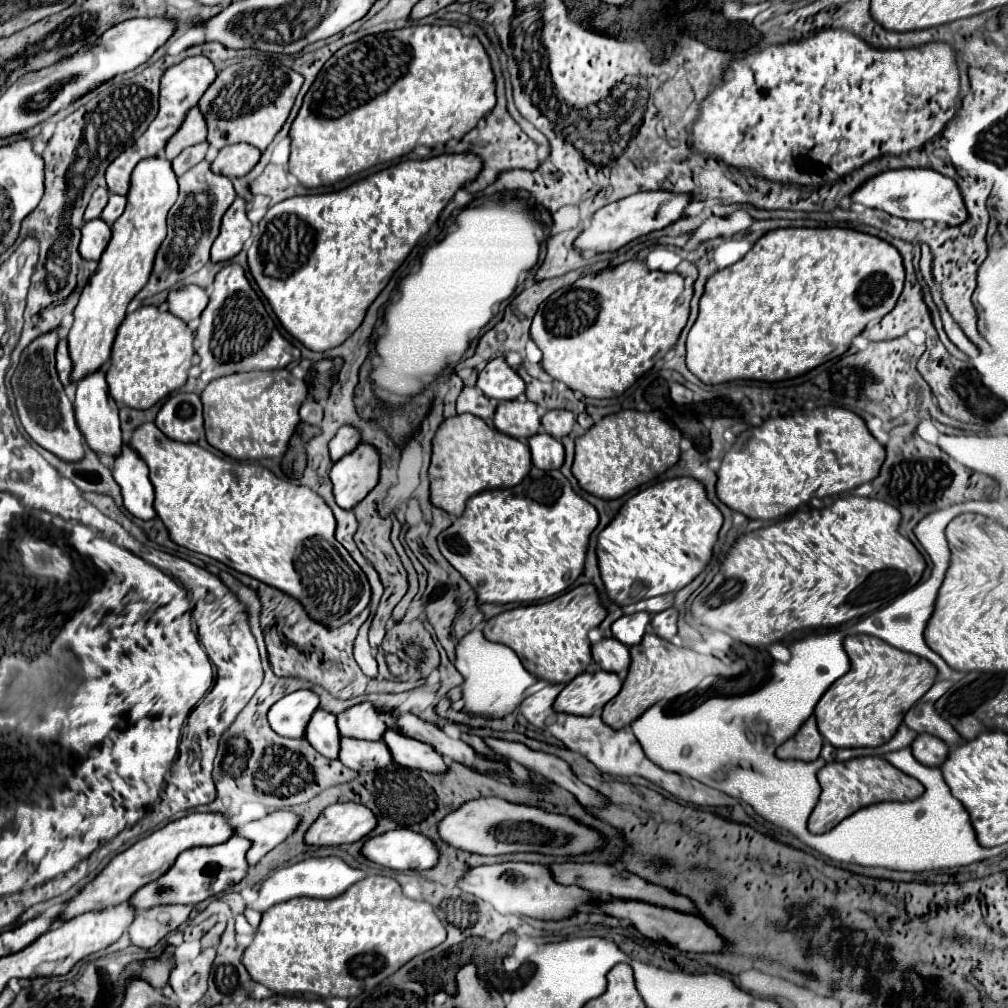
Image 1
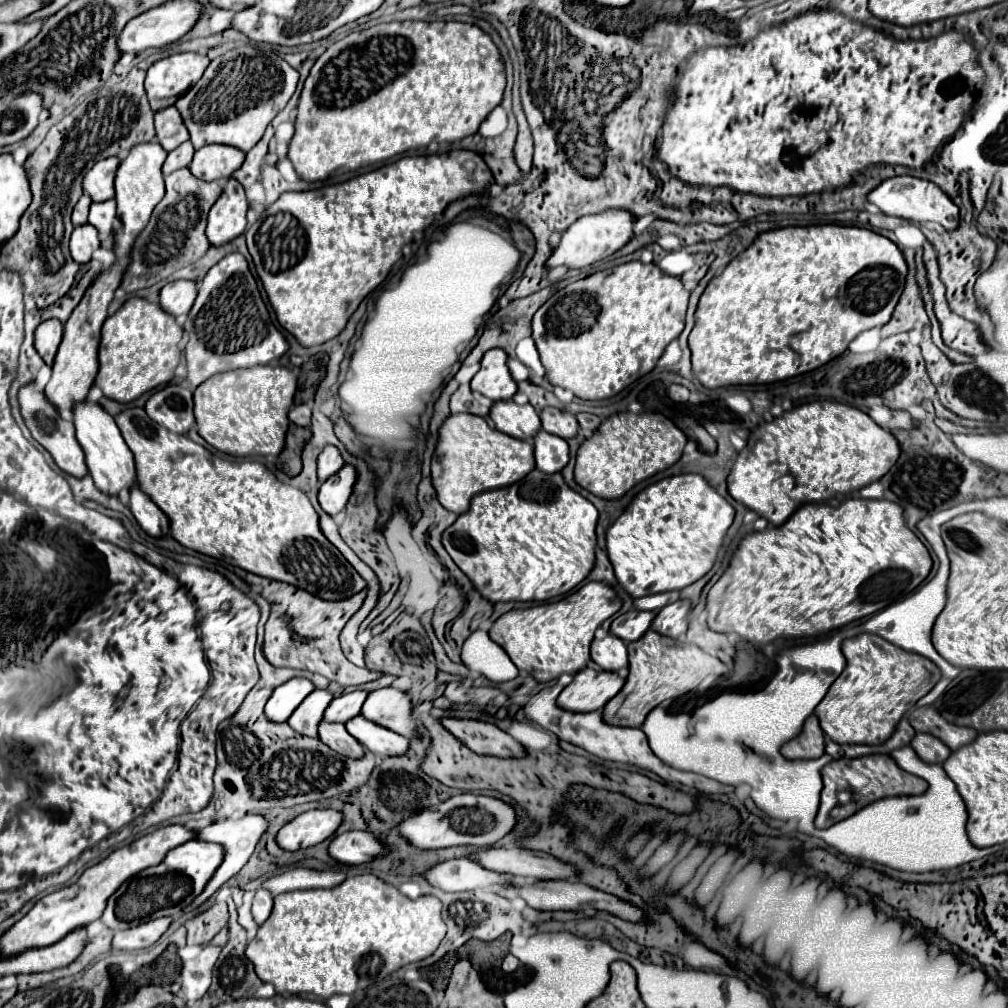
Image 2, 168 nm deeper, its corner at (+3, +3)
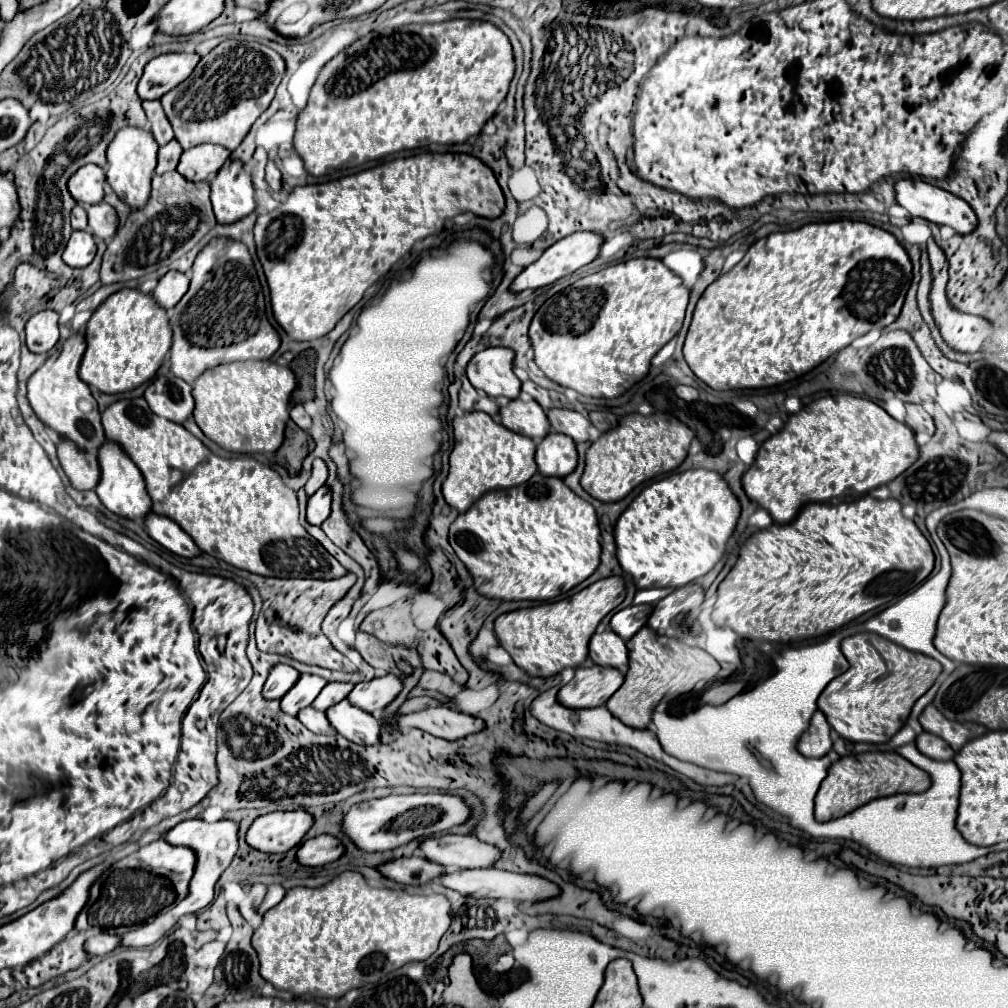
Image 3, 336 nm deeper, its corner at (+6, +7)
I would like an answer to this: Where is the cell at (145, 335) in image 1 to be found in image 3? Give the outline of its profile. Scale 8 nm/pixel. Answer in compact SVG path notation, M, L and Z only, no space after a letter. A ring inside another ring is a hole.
M123 288L111 294L87 322L87 350L83 354L79 376L105 394L119 394L149 382L163 364L171 348L171 326L167 312L153 296L139 290Z

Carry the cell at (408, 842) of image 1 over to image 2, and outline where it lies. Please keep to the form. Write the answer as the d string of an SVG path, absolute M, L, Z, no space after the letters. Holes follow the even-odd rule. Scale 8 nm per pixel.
M344 832L338 834L328 846L328 854L342 864L370 862L386 852L388 848L380 844L370 832Z

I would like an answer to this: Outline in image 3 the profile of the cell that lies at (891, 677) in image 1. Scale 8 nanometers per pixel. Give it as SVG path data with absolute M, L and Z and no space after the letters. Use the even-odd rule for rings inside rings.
M861 632L845 638L841 642L841 652L845 654L849 662L849 670L837 676L819 696L817 706L825 714L829 726L845 740L851 742L869 742L869 744L881 744L891 740L891 736L905 724L913 704L933 686L937 676L941 674L941 664L925 654L915 654L911 650L903 650L901 646L873 634L873 632Z

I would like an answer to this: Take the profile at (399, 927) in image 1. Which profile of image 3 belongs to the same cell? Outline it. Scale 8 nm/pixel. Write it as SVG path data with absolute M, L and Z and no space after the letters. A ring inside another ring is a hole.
M343 872L339 876L335 876L331 882L327 882L325 886L319 886L319 888L291 888L287 890L285 898L273 906L271 910L265 912L263 916L263 922L261 926L255 930L253 934L253 948L257 952L257 958L259 958L259 964L261 964L261 976L271 982L275 988L279 990L287 990L291 992L293 996L305 996L305 994L311 994L313 998L341 998L345 992L353 990L353 988L361 988L365 984L375 984L379 978L387 976L389 972L405 966L407 962L415 962L415 960L427 960L435 950L437 950L437 944L441 940L441 936L447 932L451 924L451 918L449 918L449 900L441 894L407 894L407 892L395 892L395 890L387 890L387 888L371 888L367 884L367 880L363 878L363 874L359 872Z

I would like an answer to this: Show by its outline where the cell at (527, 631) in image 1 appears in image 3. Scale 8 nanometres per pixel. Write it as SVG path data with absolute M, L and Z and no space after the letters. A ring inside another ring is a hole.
M609 576L593 582L571 598L539 604L533 608L505 612L495 620L495 636L499 644L511 654L513 662L529 676L547 678L559 674L563 668L577 668L585 662L587 644L599 622L617 608L625 598L625 584L621 576Z

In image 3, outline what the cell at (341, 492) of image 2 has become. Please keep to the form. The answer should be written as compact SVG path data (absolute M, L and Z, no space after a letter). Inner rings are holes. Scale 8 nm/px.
M321 486L307 502L307 520L309 524L321 526L321 522L329 516L331 512L331 490L329 486Z

